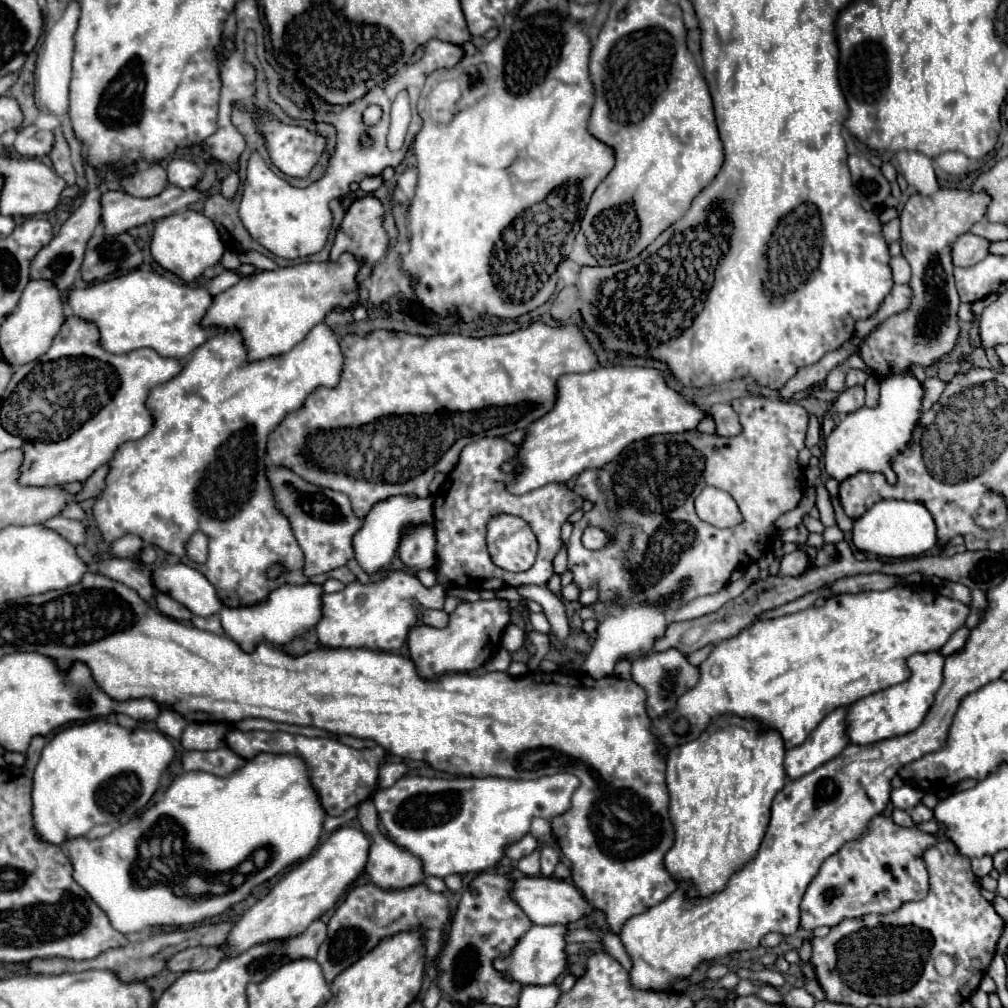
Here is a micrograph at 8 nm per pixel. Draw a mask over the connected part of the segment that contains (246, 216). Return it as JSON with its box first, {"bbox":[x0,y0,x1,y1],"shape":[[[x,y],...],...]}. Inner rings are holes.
{"bbox":[240,40,464,260],"shape":[[[430,40],[424,46],[424,56],[418,62],[414,62],[412,66],[406,66],[396,76],[392,76],[386,82],[388,86],[380,86],[380,88],[372,90],[362,100],[358,100],[358,102],[354,102],[350,106],[344,106],[340,112],[326,114],[324,118],[316,116],[318,122],[328,122],[328,124],[332,124],[336,128],[336,148],[334,148],[334,152],[332,152],[332,156],[330,156],[330,160],[326,164],[324,176],[320,180],[316,180],[314,184],[306,186],[306,188],[294,188],[286,180],[276,176],[266,166],[262,156],[254,150],[252,156],[250,156],[250,162],[248,162],[248,176],[246,176],[246,182],[244,182],[244,192],[242,192],[242,202],[240,202],[240,220],[242,220],[244,228],[248,230],[248,234],[258,244],[262,244],[266,250],[270,250],[272,254],[276,254],[280,258],[296,260],[296,258],[306,258],[306,256],[312,256],[312,254],[320,252],[324,248],[326,240],[328,240],[328,232],[330,232],[330,226],[332,226],[332,210],[328,206],[330,200],[348,194],[348,186],[352,182],[360,182],[366,176],[382,174],[382,170],[386,166],[392,166],[392,168],[398,166],[404,160],[406,152],[408,152],[408,146],[410,146],[410,142],[414,138],[414,132],[420,128],[420,118],[418,118],[418,114],[414,114],[414,120],[412,120],[412,126],[410,126],[408,140],[406,140],[404,148],[400,148],[396,152],[388,150],[388,146],[386,146],[388,112],[390,112],[390,106],[392,106],[396,94],[406,88],[406,92],[412,98],[412,104],[416,104],[418,96],[422,92],[422,86],[426,82],[426,76],[430,72],[434,72],[434,68],[428,68],[428,66],[434,66],[434,62],[436,64],[438,62],[440,64],[454,64],[462,56],[464,56],[464,50],[460,46],[440,42],[440,40]],[[370,104],[382,106],[382,118],[380,118],[380,122],[376,126],[368,126],[364,122],[364,118],[362,118],[362,112]],[[362,132],[368,132],[370,136],[374,136],[374,146],[362,148],[358,144],[358,138],[360,138]]]}

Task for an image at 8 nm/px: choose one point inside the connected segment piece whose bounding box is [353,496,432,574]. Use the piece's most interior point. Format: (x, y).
(374, 546)

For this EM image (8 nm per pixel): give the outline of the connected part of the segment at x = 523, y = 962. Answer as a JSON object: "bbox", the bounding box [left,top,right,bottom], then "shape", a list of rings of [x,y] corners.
{"bbox":[494,924,566,986],"shape":[[[532,924],[530,930],[518,938],[514,948],[502,956],[496,958],[494,968],[508,980],[518,982],[520,986],[544,986],[552,984],[566,968],[566,954],[564,954],[564,936],[566,936],[566,926],[554,924],[554,926],[536,926]]]}

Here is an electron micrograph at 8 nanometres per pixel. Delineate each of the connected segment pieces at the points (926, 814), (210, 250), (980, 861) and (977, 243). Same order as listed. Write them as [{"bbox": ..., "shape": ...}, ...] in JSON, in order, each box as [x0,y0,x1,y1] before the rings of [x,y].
[{"bbox":[910,804,934,822],"shape":[[[918,804],[918,806],[912,810],[910,816],[912,816],[914,822],[928,822],[928,820],[934,818],[934,812],[932,812],[930,808],[926,808],[924,804]]]},{"bbox":[150,212,224,284],"shape":[[[180,212],[166,216],[156,222],[154,236],[150,244],[154,260],[168,272],[176,274],[182,282],[192,284],[202,276],[202,272],[210,266],[216,266],[224,254],[224,244],[220,234],[210,218],[200,212]]]},{"bbox":[972,856,992,876],"shape":[[[984,856],[984,858],[974,858],[972,860],[972,872],[976,874],[976,876],[986,876],[988,872],[992,870],[992,858],[990,856]]]},{"bbox":[952,234,988,268],"shape":[[[962,234],[954,246],[952,246],[952,264],[960,268],[974,266],[976,262],[984,260],[988,256],[988,240],[974,236],[974,234]]]}]

